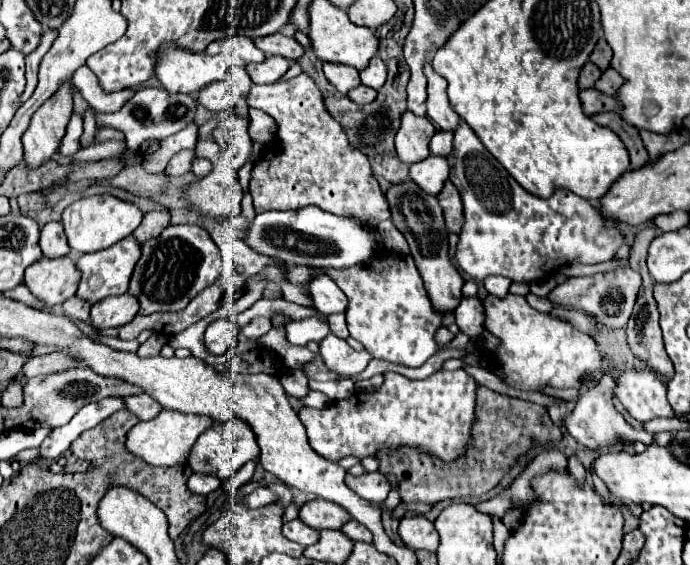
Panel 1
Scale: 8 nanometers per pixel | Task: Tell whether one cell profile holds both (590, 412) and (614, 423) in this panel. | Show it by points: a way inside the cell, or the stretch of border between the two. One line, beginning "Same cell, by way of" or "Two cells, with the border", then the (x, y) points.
Same cell, by way of (596, 418)

